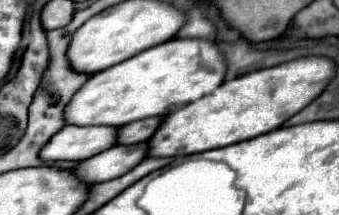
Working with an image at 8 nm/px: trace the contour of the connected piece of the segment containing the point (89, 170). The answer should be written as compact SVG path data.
M148 141L136 145L116 145L108 151L102 151L82 161L82 165L78 165L74 171L82 181L90 185L110 181L128 173L138 163L142 163L148 157L148 151L150 151Z

